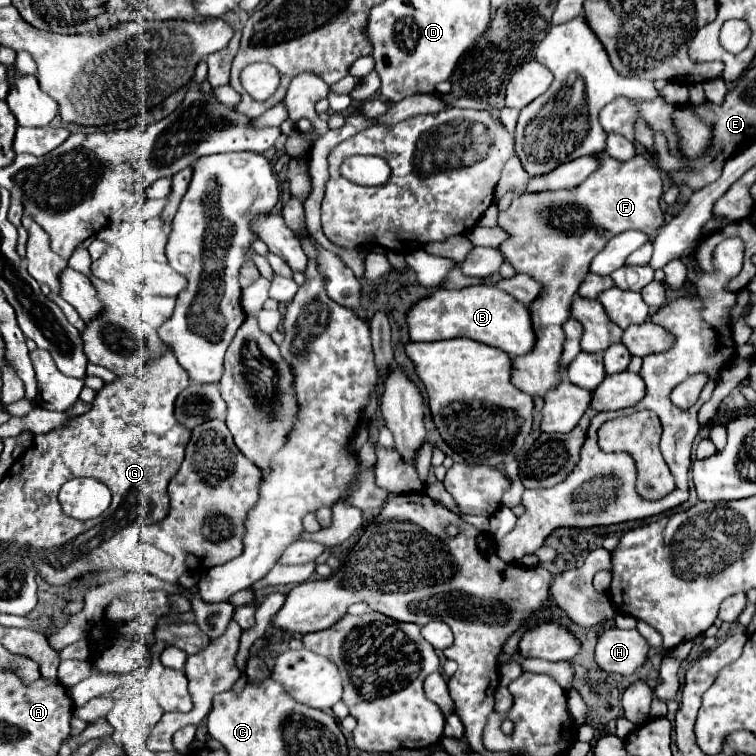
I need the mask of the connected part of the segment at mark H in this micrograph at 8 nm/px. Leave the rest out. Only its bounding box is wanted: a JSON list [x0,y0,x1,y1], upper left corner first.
[595,627,649,675]

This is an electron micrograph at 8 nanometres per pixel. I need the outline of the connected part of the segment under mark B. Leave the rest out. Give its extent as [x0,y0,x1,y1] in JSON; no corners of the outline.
[405,285,535,357]

